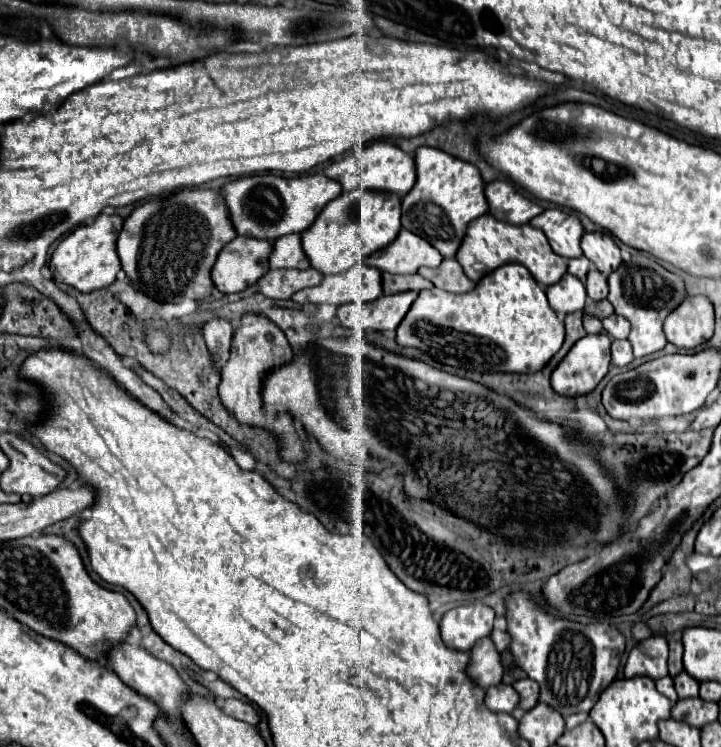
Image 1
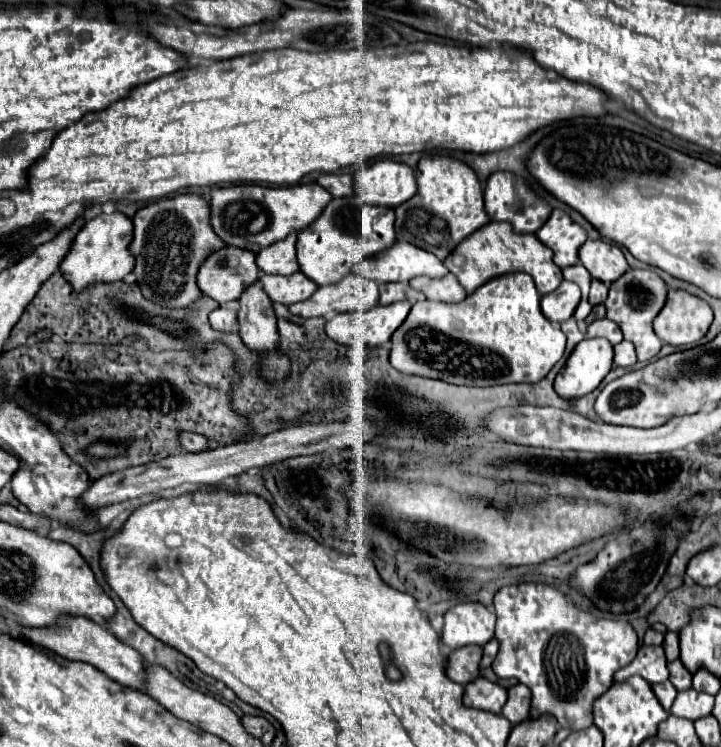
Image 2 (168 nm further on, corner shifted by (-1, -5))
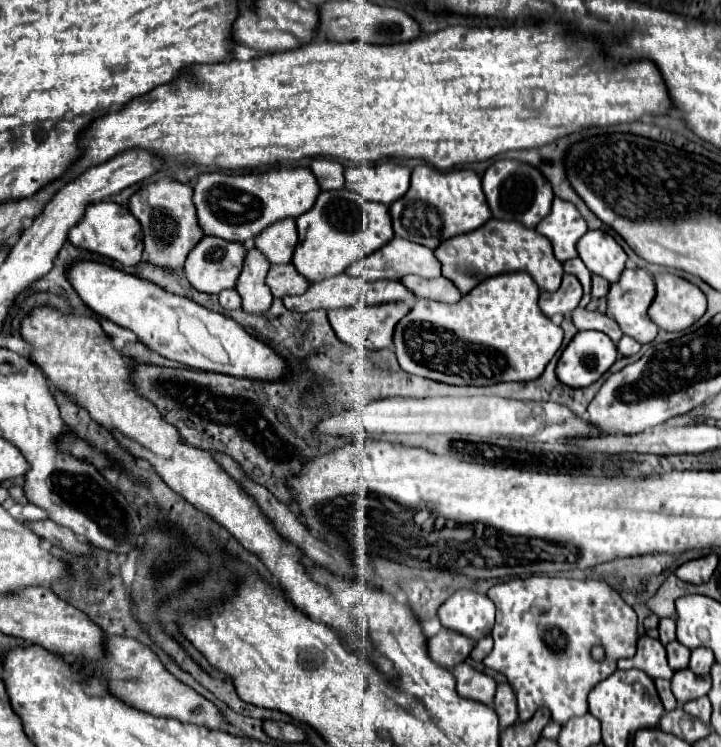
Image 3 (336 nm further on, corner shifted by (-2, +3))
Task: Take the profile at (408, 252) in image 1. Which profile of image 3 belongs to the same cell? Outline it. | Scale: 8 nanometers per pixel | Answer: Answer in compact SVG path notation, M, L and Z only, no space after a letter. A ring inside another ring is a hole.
M393 237L385 247L359 259L345 271L367 281L401 279L407 273L421 273L421 277L439 277L441 263L431 249L401 237Z

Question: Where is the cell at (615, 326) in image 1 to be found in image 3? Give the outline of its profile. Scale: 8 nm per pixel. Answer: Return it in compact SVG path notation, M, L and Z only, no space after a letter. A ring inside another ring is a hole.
M577 307L577 309L573 311L573 323L575 323L575 327L577 327L579 331L581 331L581 329L603 331L603 333L607 333L607 335L611 337L613 343L617 343L617 341L621 339L621 335L623 335L621 329L619 329L619 325L617 325L611 317L599 313L599 311L587 311L587 309Z

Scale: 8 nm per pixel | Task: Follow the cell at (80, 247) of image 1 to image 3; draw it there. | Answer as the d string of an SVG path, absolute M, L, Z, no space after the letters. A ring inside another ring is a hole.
M99 201L99 203L89 205L87 213L83 217L83 223L79 223L69 233L69 243L79 249L113 259L121 265L137 265L141 261L141 253L143 253L139 221L135 221L135 217L131 215L131 211L127 207L117 205L113 201Z

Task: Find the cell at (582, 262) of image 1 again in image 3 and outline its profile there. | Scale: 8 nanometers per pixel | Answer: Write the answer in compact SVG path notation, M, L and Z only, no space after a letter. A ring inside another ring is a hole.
M579 257L565 261L563 269L565 269L565 273L571 273L581 281L581 285L585 287L585 293L591 291L591 273L589 273L589 269L585 267L585 263Z

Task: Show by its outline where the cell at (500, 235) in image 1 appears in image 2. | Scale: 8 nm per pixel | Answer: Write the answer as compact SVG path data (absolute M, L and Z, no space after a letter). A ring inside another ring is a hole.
M490 221L488 225L480 227L470 237L466 237L444 259L444 265L452 275L456 275L456 279L466 289L466 293L474 293L486 281L490 281L498 275L504 275L504 273L514 273L514 271L524 271L524 273L532 275L540 295L552 293L562 283L562 271L558 265L554 265L552 251L546 245L542 245L536 235L514 233L512 225L496 223L496 221Z

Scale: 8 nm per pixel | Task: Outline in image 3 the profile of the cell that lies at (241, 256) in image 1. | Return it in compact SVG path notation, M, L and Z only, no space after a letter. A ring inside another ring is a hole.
M203 237L195 249L191 249L187 261L185 261L185 275L187 275L187 281L197 289L197 291L203 291L203 293L221 293L223 289L233 289L235 283L237 283L237 277L243 269L243 261L245 261L245 253L247 253L247 247L241 245L241 243L229 243L229 241L223 241L219 237Z

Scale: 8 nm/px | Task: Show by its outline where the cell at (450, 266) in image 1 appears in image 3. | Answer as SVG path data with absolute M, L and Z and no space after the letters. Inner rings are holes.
M407 275L401 279L405 287L409 287L417 297L435 299L443 303L455 303L461 299L459 289L447 279L447 277L435 277L435 279L423 279L419 275Z

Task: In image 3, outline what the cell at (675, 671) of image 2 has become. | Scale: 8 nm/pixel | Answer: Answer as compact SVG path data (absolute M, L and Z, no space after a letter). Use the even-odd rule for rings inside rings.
M671 641L671 645L667 645L665 649L667 649L669 667L673 671L681 671L681 669L689 667L689 655L691 655L691 651L685 645L681 645L679 641Z

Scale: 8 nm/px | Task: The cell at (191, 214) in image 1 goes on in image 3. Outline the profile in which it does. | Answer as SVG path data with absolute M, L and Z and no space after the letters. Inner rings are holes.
M173 179L155 181L129 199L129 209L143 227L145 261L161 269L183 269L189 251L203 237L203 229L199 227L197 209L193 203L193 187Z

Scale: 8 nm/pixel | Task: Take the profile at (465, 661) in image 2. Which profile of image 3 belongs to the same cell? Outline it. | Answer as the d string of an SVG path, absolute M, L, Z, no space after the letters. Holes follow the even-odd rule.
M441 629L437 635L429 637L429 657L445 667L445 669L453 669L455 665L463 663L469 653L475 647L475 641L469 637L463 637L461 633L451 633L447 629Z

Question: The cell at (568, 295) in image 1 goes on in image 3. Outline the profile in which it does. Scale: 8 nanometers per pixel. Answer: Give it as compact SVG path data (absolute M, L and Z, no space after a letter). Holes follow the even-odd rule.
M563 275L563 283L557 291L549 293L549 291L541 291L539 295L539 307L547 317L553 315L569 315L581 301L581 285L575 277L571 275Z

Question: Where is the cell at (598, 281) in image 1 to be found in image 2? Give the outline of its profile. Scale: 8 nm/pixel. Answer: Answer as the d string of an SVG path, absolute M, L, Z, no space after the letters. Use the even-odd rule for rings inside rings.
M592 279L592 289L590 289L590 303L600 305L608 297L608 285L604 285L598 279Z

